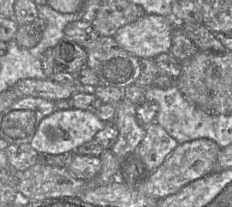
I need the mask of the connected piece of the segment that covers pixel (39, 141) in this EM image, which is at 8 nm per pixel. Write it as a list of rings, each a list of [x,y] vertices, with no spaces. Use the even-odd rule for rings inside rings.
[[[75,108],[56,110],[41,120],[30,145],[39,154],[73,153],[79,146],[94,139],[95,134],[102,130],[105,125],[105,122],[86,110]]]

